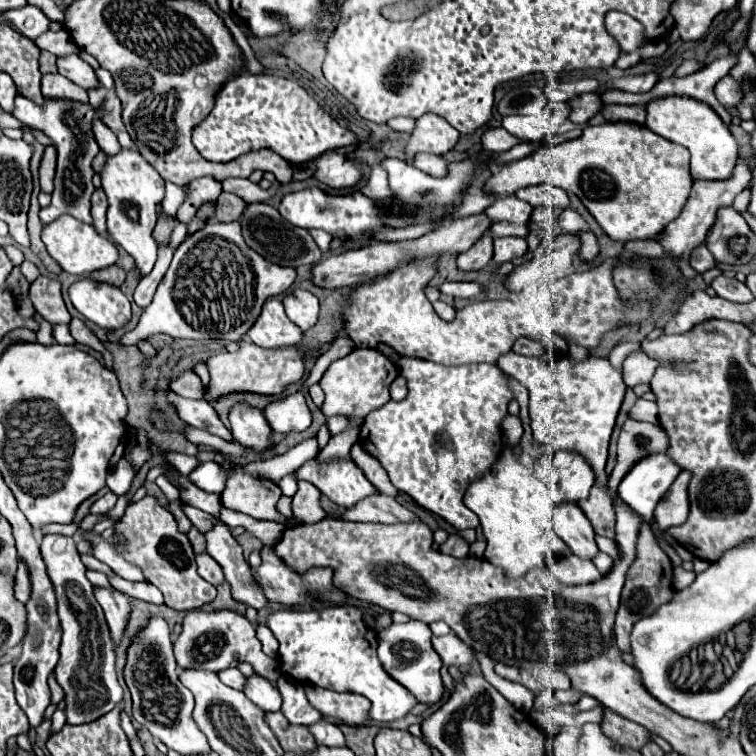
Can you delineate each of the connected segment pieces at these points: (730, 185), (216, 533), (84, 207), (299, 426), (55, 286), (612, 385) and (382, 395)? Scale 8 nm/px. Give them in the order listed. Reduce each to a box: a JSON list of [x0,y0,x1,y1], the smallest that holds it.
[[661,157,751,259],[205,521,267,609],[11,97,99,223],[265,391,311,433],[29,277,71,325],[497,351,627,489],[317,349,399,461]]

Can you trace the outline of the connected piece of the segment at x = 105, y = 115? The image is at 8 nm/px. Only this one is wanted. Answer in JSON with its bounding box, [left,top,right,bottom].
[97,91,123,131]

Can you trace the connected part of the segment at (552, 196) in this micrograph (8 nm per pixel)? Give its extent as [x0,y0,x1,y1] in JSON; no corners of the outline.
[515,185,569,211]

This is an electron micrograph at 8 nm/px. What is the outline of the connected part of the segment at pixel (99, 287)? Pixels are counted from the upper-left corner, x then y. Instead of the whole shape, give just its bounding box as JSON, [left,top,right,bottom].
[69,277,131,329]

